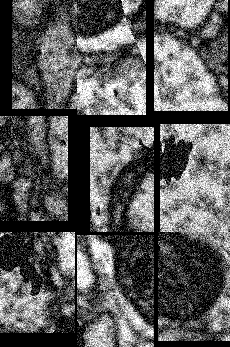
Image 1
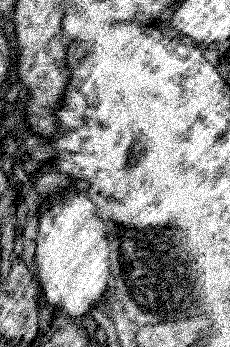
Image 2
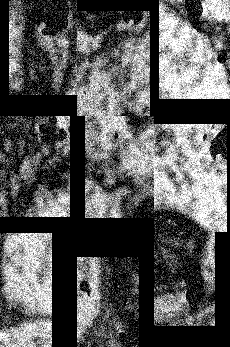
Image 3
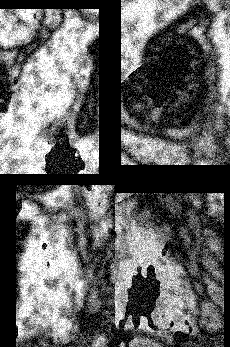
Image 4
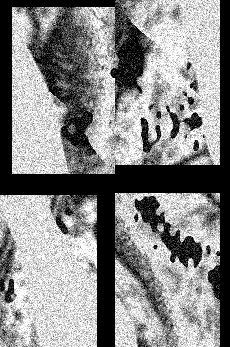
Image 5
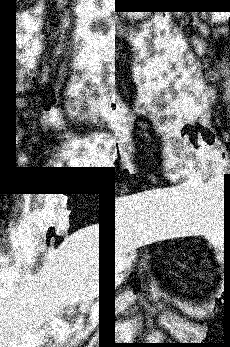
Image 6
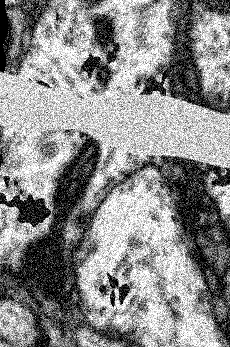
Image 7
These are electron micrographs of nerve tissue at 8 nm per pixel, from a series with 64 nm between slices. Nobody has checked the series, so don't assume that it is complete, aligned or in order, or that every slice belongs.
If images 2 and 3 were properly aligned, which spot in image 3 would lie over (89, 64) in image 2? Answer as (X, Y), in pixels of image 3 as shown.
(83, 73)

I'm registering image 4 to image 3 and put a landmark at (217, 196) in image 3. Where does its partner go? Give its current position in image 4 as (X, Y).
(143, 0)

